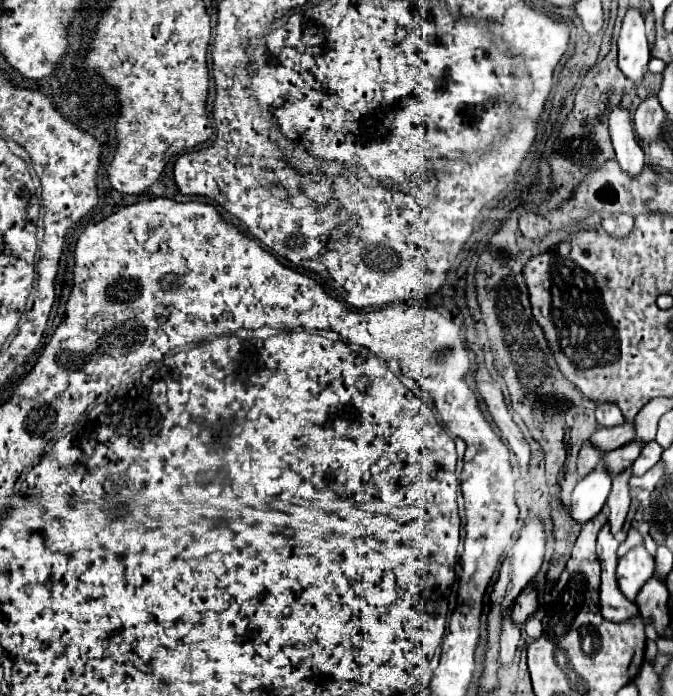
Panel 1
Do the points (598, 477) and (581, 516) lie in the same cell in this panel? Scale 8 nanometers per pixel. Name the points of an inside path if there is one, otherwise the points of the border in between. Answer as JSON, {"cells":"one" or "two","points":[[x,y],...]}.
{"cells":"one","points":[[589,497]]}

